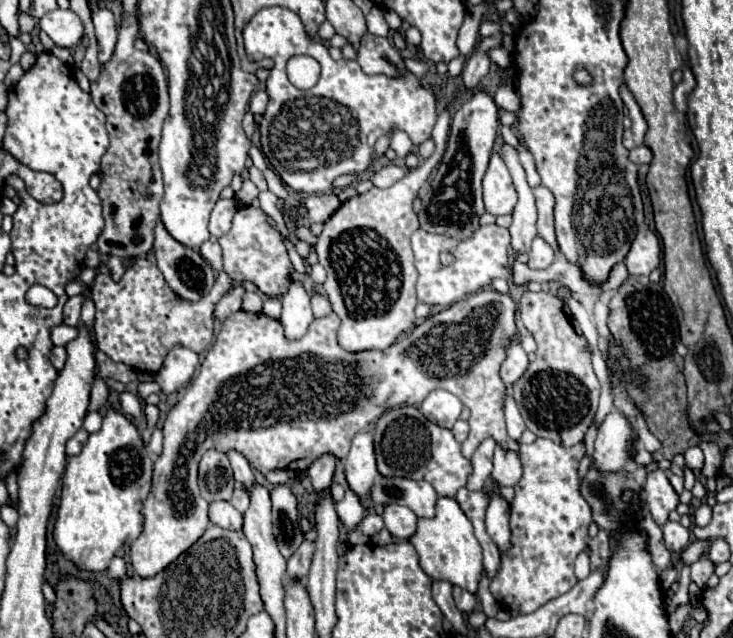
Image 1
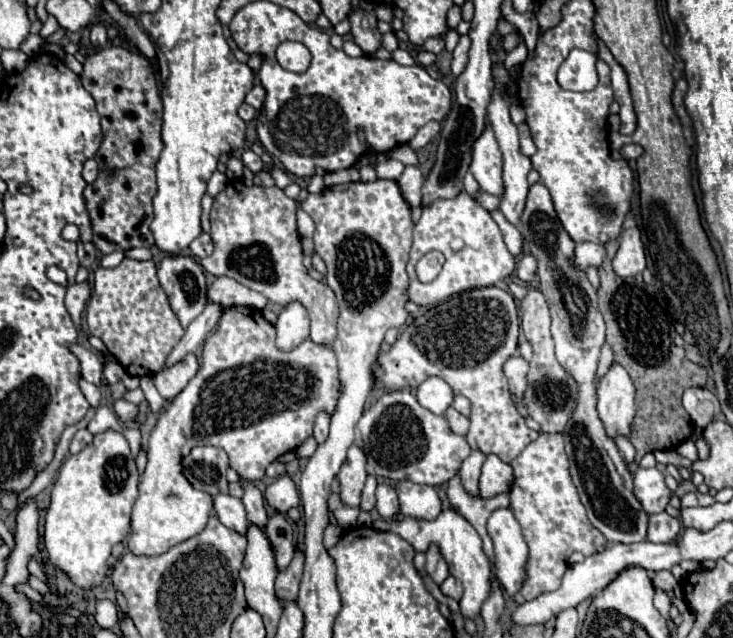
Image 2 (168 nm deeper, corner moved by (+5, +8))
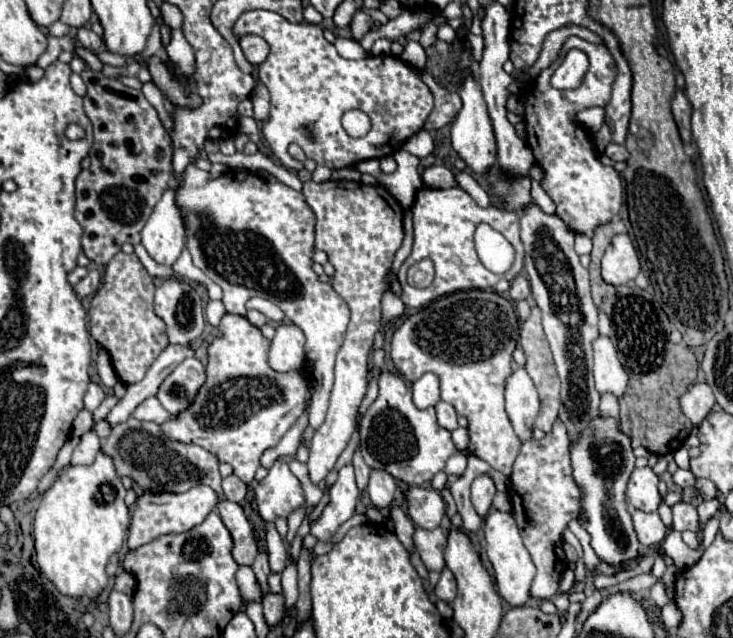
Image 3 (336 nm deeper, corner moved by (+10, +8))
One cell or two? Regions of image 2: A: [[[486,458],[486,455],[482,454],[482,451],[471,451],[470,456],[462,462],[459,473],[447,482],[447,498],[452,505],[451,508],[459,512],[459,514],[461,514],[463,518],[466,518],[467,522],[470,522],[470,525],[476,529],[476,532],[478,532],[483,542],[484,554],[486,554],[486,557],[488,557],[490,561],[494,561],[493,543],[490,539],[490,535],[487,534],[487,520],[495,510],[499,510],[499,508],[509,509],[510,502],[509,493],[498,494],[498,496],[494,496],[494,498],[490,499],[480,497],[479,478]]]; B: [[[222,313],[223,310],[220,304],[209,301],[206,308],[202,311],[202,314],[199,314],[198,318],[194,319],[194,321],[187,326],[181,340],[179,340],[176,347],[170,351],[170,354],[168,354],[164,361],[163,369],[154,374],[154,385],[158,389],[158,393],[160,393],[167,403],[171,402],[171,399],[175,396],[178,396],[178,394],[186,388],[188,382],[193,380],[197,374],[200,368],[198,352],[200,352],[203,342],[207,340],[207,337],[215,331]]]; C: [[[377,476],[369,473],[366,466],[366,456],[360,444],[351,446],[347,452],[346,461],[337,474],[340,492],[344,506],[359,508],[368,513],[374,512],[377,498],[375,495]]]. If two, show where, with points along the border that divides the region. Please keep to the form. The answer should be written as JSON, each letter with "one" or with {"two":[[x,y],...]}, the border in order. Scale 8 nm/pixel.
{"A":{"two":[[459,473],[461,485],[472,495],[479,495]]},"B":{"two":[[197,354],[194,352],[187,353],[179,361],[163,369]]},"C":{"two":[[368,472],[361,489],[359,507]]}}

